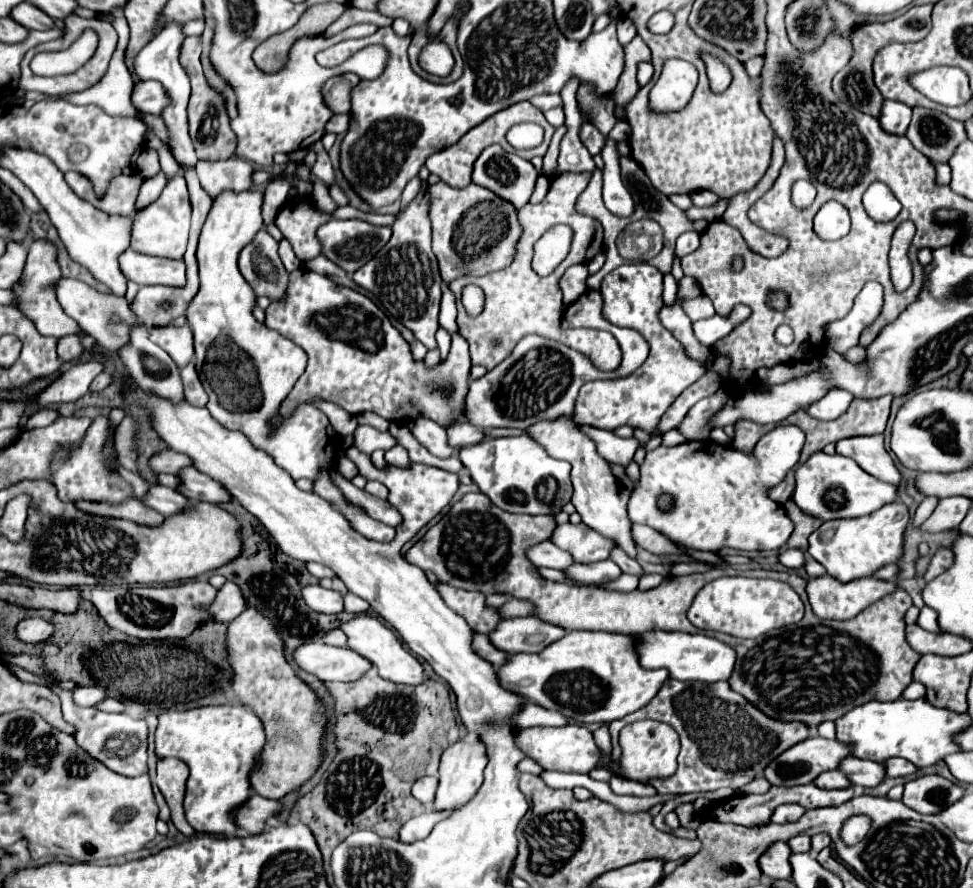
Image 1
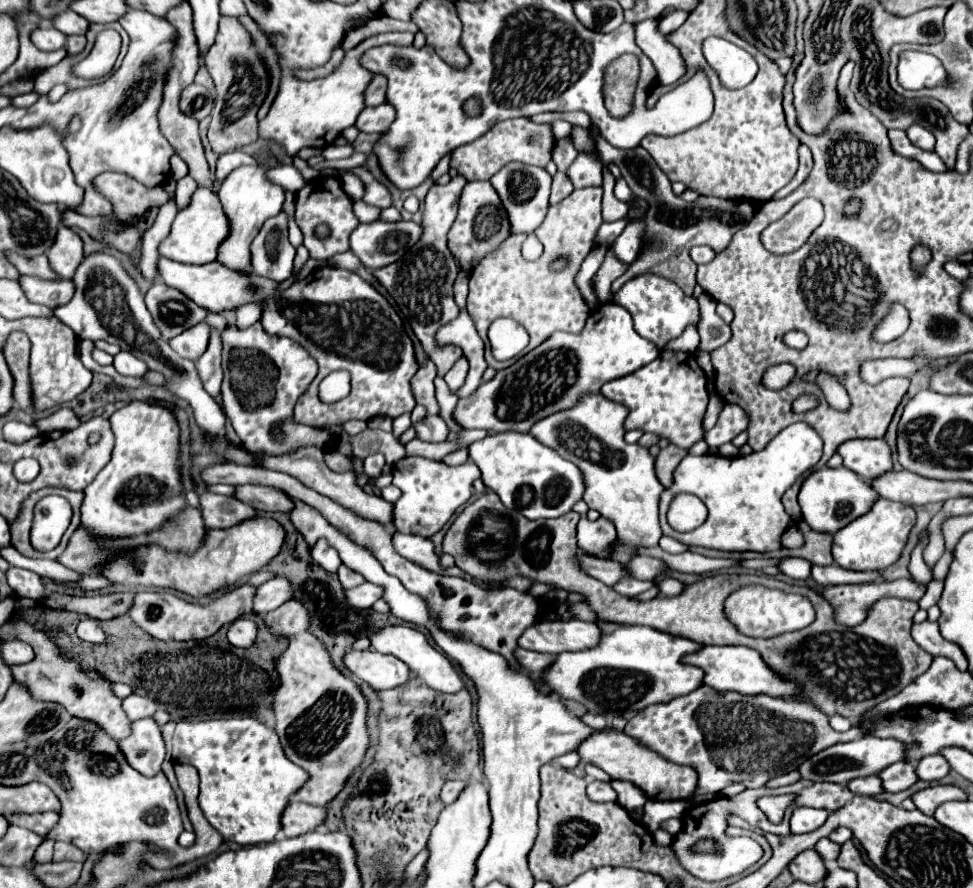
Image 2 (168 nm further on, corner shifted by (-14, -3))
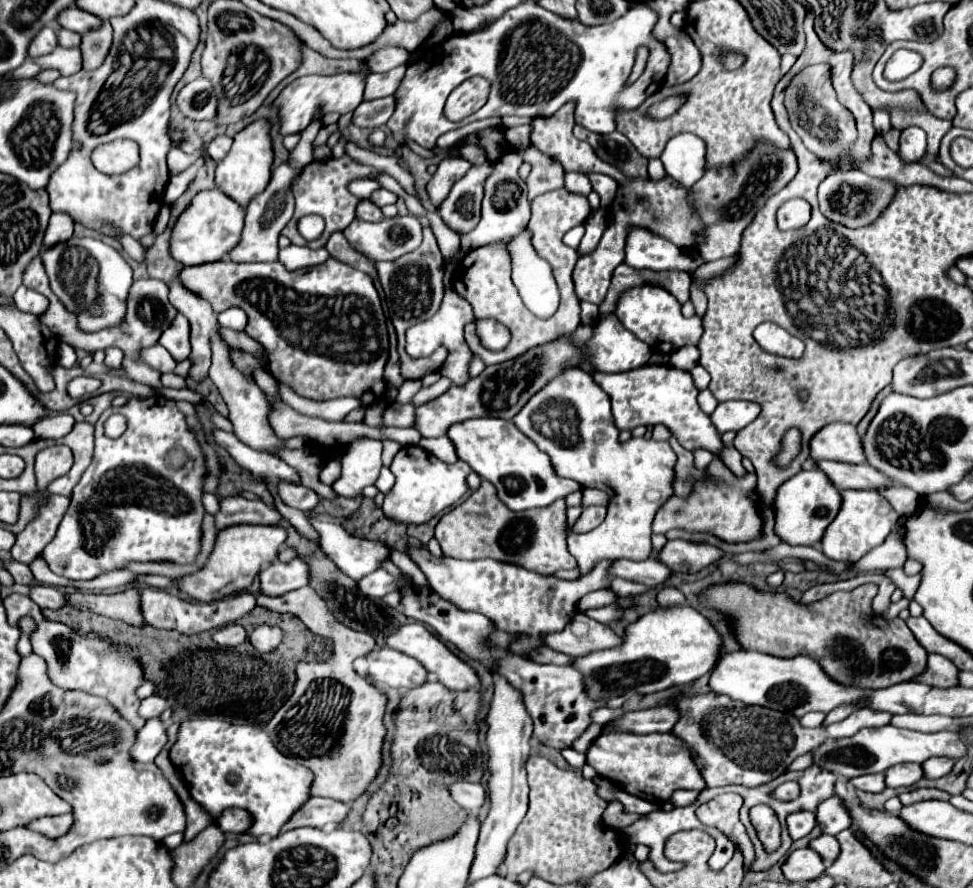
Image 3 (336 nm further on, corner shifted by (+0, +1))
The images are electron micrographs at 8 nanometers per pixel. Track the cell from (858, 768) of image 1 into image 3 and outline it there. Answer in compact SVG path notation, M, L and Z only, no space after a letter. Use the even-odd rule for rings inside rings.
M896 764L890 766L886 772L886 786L890 788L900 788L900 786L912 786L914 782L918 782L924 772L920 768L920 764Z

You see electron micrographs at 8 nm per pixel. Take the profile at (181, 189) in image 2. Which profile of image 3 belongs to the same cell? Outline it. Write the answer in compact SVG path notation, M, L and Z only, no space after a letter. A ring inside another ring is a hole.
M162 204L160 212L158 212L158 218L154 222L154 232L156 234L162 234L166 230L166 226L168 226L168 220L170 220L170 206L168 204Z

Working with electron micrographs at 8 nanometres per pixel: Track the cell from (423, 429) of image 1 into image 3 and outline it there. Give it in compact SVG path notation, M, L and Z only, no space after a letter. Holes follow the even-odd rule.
M388 404L384 410L384 426L396 428L414 428L416 422L416 408L414 404Z

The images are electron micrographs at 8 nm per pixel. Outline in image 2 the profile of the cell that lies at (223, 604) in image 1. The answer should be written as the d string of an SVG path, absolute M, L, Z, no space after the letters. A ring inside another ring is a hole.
M272 578L266 584L258 586L258 594L254 598L254 612L268 614L276 610L280 604L292 598L292 584L286 578Z

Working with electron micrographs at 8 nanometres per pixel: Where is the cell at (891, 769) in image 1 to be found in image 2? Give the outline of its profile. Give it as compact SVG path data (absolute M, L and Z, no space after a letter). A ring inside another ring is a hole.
M926 756L924 760L918 762L918 768L916 768L916 774L920 780L942 780L946 774L950 772L950 764L940 756Z

